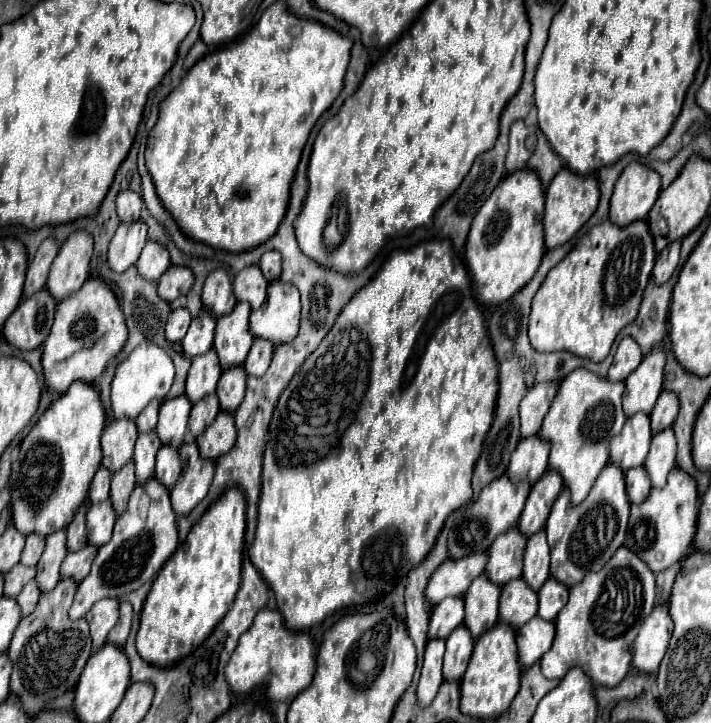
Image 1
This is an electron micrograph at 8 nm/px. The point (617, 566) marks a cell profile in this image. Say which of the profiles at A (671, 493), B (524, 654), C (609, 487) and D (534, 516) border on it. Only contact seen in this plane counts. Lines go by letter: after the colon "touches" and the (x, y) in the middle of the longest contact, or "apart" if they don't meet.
A: touches (639, 558)
B: touches (553, 641)
C: touches (597, 570)
D: apart

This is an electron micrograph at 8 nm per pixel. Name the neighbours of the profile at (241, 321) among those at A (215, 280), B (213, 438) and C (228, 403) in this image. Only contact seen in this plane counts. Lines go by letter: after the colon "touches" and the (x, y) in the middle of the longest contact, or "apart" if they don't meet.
A: touches (228, 312)
B: apart
C: touches (232, 366)

